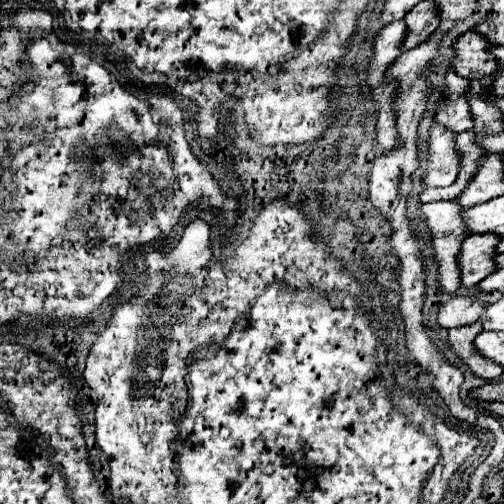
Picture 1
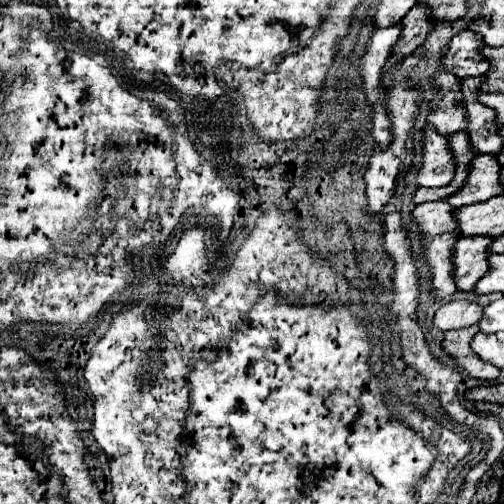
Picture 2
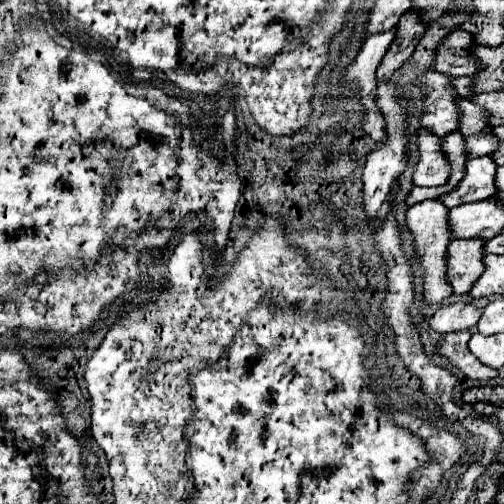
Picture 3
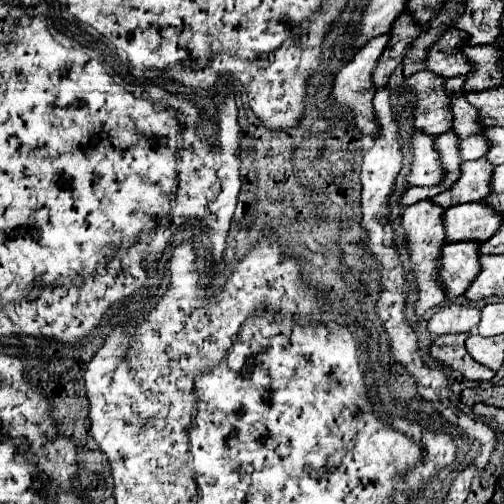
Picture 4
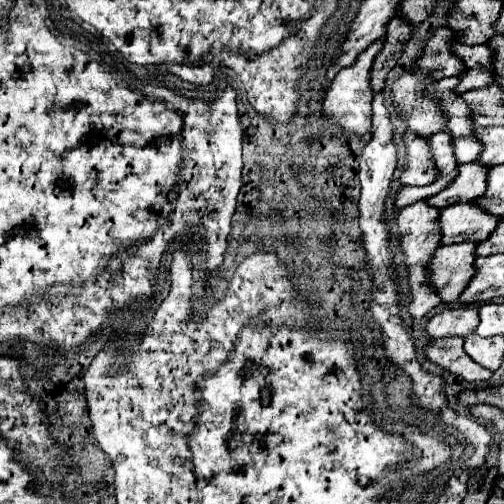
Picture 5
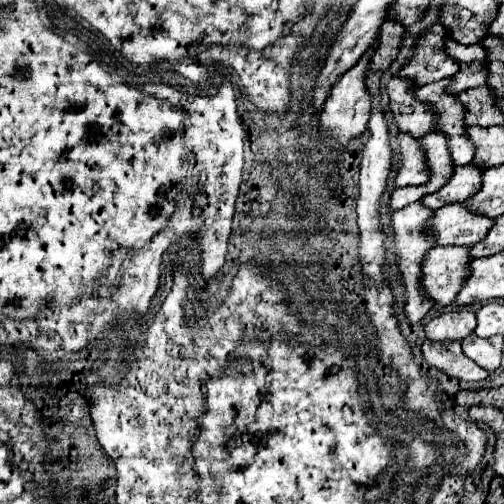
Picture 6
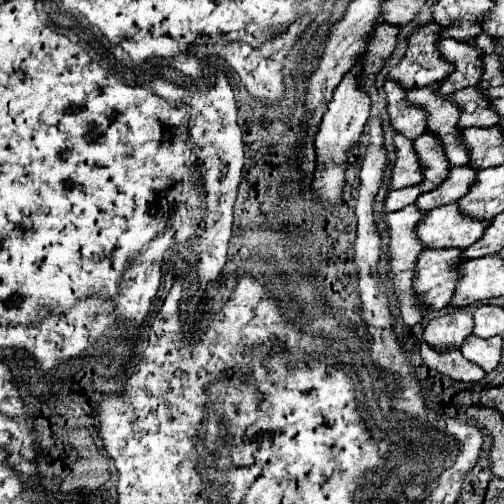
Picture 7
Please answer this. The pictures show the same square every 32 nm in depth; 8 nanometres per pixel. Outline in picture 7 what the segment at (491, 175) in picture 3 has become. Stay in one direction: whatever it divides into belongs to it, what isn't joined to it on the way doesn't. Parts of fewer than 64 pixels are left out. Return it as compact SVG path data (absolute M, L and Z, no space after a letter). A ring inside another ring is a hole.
M470 166L452 168L448 180L444 180L444 184L440 188L436 188L436 192L426 192L414 204L420 206L422 210L434 210L444 204L452 204L452 202L460 200L462 196L466 196L470 192L472 184L476 182L476 172L478 170L474 170Z

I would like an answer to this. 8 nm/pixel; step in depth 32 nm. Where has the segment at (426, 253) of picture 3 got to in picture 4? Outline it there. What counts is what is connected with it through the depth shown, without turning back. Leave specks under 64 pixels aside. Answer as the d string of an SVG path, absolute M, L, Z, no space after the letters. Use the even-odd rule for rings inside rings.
M422 200L412 206L408 206L402 214L402 226L408 236L408 250L410 260L416 268L416 284L420 286L418 302L416 302L416 314L422 316L428 308L438 306L446 300L446 288L438 282L438 260L442 256L442 248L446 244L444 234L444 208L440 204L434 204L432 200Z

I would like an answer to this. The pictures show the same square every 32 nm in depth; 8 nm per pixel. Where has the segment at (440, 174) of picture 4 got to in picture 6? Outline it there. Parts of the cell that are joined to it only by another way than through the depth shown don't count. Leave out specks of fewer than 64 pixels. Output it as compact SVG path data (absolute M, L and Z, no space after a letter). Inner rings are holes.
M400 134L398 142L402 146L402 162L398 166L396 186L422 186L430 180L430 170L426 162L426 152L418 138L410 134Z

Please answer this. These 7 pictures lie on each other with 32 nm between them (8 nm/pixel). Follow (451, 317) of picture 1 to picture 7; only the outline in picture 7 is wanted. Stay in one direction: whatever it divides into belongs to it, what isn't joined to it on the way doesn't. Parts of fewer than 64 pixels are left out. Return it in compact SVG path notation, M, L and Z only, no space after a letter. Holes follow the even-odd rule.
M452 310L428 322L424 328L424 342L434 344L434 348L462 346L464 338L472 334L472 328L474 318L470 310Z

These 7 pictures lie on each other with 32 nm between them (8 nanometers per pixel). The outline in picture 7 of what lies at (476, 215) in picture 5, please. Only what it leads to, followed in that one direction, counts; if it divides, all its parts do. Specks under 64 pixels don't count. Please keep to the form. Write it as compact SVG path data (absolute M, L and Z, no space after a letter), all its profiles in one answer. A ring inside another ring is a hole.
M446 204L430 210L420 222L420 240L428 248L468 248L482 238L488 226L488 220L462 214L458 204Z

